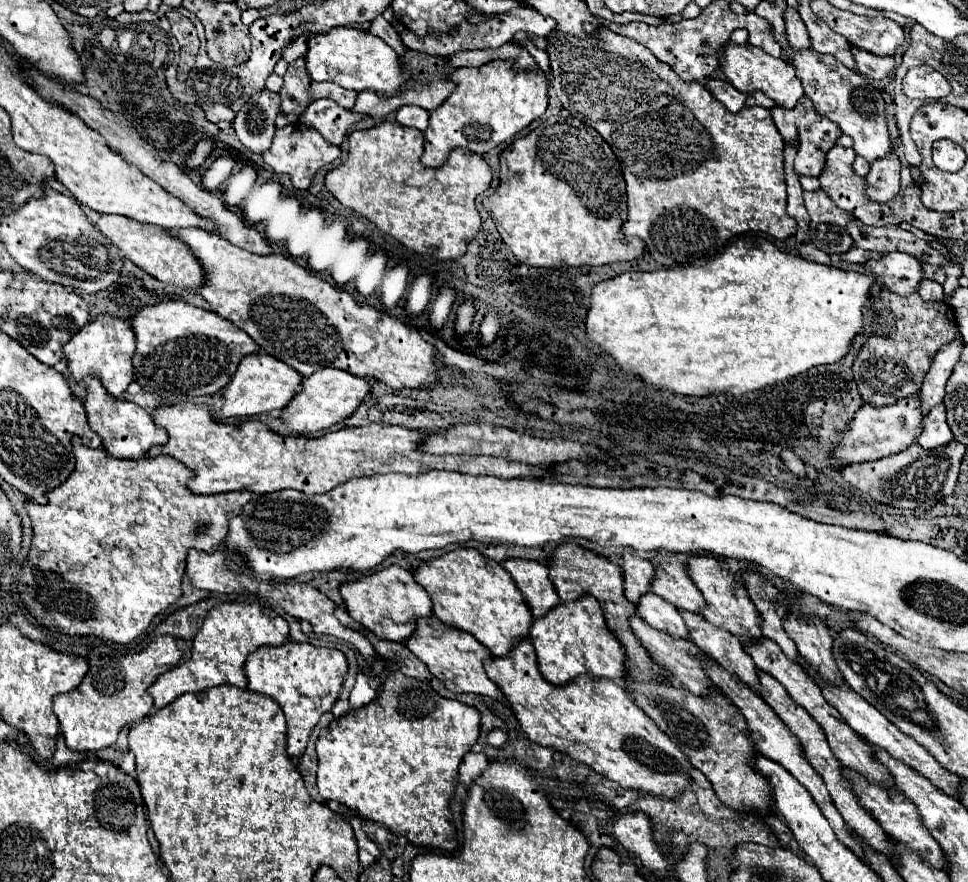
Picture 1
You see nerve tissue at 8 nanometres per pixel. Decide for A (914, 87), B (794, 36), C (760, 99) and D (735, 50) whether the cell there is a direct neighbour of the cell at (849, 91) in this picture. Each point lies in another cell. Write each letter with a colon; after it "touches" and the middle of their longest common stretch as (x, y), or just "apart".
A: apart
B: touches (801, 49)
C: apart
D: touches (797, 78)

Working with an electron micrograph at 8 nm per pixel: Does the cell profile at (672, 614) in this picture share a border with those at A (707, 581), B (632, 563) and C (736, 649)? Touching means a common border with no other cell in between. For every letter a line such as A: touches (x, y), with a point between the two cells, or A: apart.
A: apart
B: touches (641, 596)
C: touches (684, 623)

